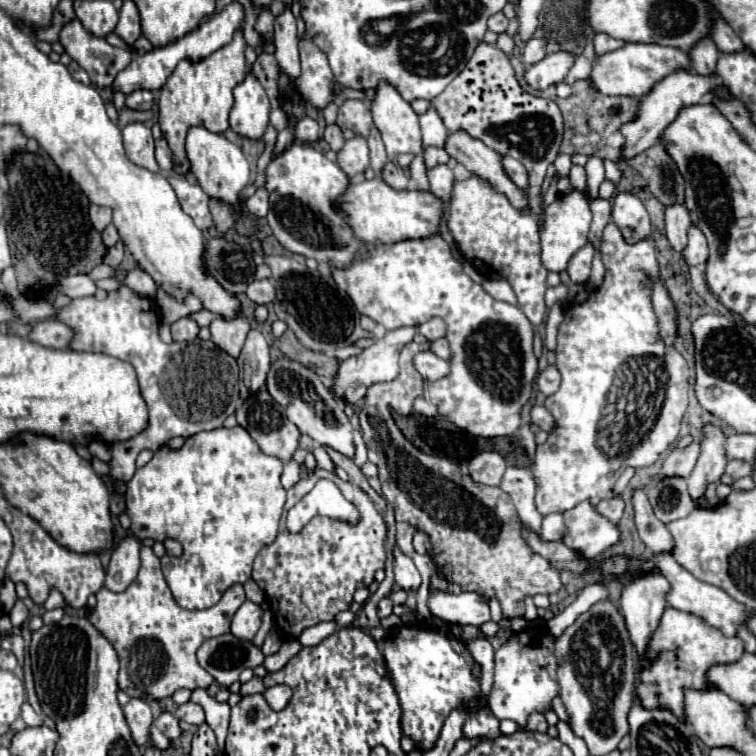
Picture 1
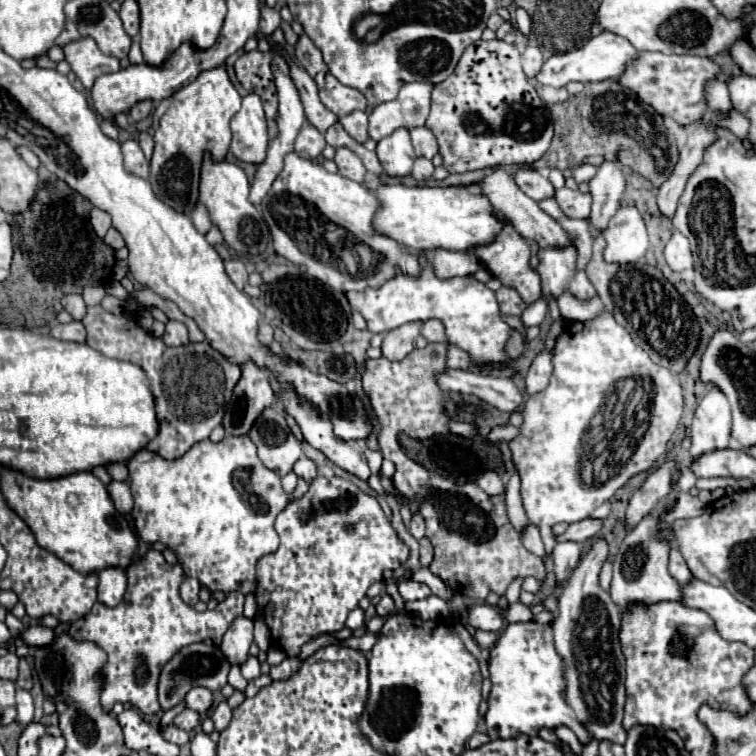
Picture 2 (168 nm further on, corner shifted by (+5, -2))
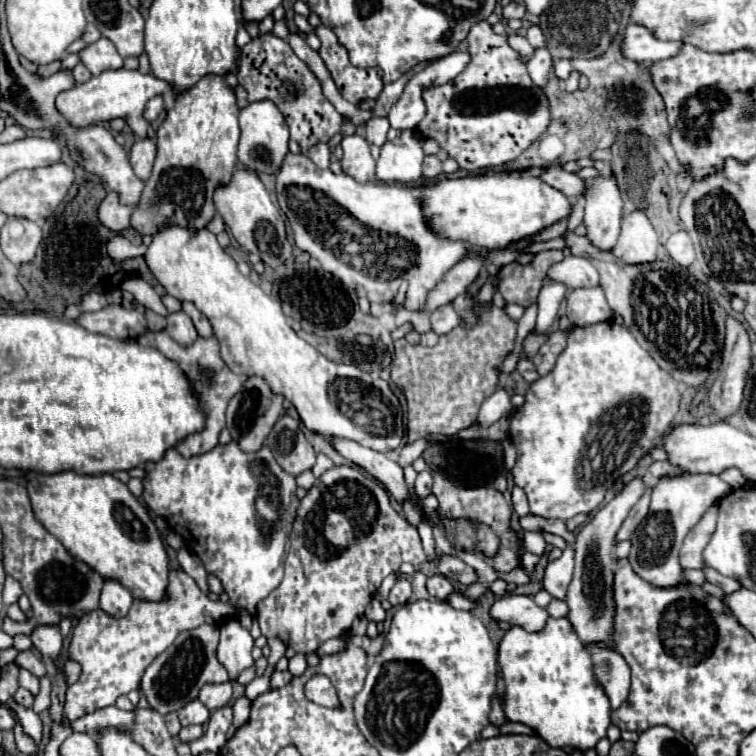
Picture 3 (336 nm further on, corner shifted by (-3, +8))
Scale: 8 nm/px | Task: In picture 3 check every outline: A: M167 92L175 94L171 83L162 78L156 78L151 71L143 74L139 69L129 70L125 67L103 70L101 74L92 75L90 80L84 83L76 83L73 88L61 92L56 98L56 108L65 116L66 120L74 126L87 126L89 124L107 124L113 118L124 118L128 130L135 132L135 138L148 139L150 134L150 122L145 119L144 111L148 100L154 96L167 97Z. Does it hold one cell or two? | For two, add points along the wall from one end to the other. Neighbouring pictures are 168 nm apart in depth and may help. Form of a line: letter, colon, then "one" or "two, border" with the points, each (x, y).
A: one

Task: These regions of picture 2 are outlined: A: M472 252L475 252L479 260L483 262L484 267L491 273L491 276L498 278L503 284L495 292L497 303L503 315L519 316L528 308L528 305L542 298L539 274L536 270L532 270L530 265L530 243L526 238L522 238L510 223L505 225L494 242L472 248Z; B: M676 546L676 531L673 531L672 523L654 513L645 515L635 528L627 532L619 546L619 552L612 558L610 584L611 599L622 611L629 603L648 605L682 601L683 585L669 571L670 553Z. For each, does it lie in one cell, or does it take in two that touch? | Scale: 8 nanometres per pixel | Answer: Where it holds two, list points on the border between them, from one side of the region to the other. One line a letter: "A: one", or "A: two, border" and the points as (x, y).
A: two, border (503, 285), (511, 286), (527, 305)
B: one

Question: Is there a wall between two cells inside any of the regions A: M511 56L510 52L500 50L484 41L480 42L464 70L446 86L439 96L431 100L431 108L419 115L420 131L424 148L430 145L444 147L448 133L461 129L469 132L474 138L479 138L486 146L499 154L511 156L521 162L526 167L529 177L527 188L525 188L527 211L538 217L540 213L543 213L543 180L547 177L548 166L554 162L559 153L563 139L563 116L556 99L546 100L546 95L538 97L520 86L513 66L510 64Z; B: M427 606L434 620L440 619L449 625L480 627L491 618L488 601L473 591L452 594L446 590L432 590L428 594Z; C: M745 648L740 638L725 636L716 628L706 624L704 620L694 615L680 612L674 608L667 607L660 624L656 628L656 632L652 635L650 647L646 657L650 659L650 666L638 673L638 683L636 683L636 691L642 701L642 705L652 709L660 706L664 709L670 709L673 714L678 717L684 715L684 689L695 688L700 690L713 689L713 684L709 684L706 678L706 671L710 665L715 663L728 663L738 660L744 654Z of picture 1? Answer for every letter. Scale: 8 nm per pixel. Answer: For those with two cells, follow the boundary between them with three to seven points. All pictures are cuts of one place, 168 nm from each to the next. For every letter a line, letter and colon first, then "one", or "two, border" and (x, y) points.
A: two, border (431, 107), (435, 109), (449, 131)
B: one
C: one

